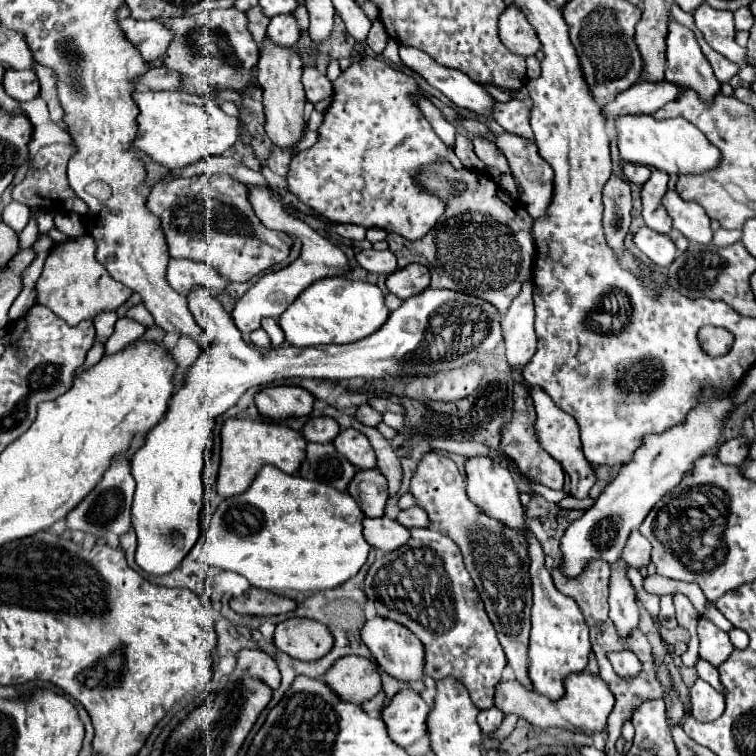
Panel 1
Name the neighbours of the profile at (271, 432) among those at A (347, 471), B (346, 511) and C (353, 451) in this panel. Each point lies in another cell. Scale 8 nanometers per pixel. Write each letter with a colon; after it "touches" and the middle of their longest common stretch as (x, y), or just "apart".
A: touches (304, 458)
B: touches (257, 474)
C: apart

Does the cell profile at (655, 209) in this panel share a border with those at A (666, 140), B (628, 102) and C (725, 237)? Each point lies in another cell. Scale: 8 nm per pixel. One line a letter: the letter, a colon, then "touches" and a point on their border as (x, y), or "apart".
A: touches (661, 170)
B: apart
C: apart

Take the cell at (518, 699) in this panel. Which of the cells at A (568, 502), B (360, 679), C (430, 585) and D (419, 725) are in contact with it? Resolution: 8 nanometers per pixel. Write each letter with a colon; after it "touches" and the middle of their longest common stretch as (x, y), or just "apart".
A: apart
B: apart
C: touches (494, 691)
D: apart

